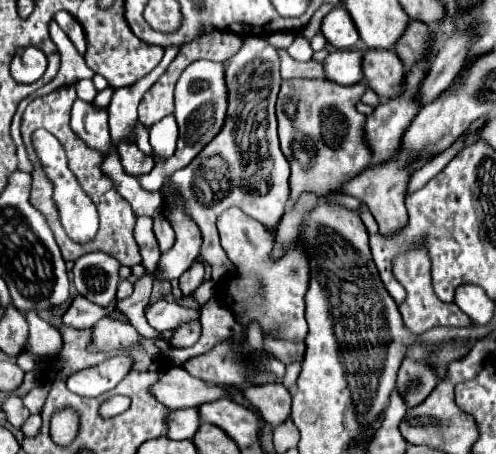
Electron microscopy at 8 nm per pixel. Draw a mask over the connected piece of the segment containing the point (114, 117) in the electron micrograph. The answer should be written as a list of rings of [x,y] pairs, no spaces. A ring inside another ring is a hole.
[[[167,48],[161,64],[151,70],[145,78],[135,82],[131,86],[115,89],[109,104],[109,128],[111,128],[111,140],[113,144],[131,142],[135,144],[135,124],[137,124],[137,106],[143,98],[143,94],[157,82],[157,78],[167,70],[171,60],[177,56],[179,48]]]

